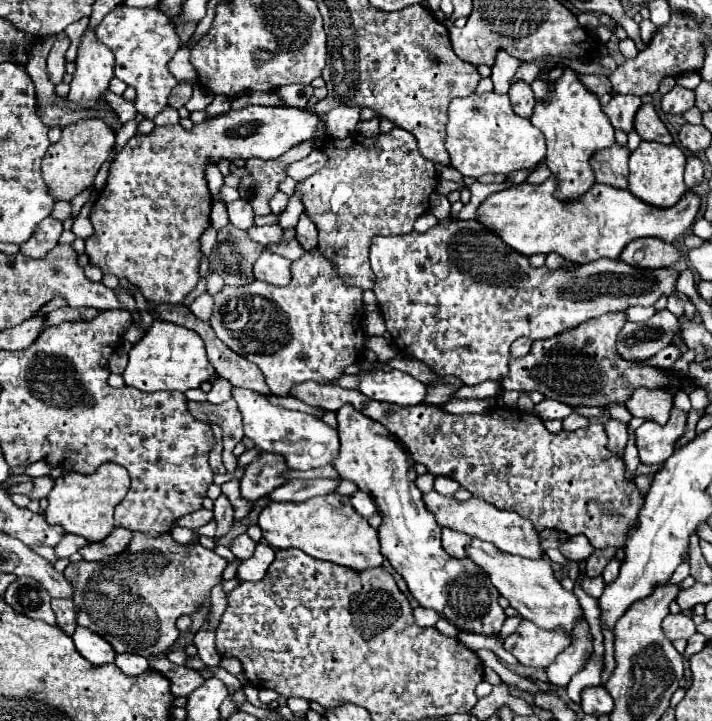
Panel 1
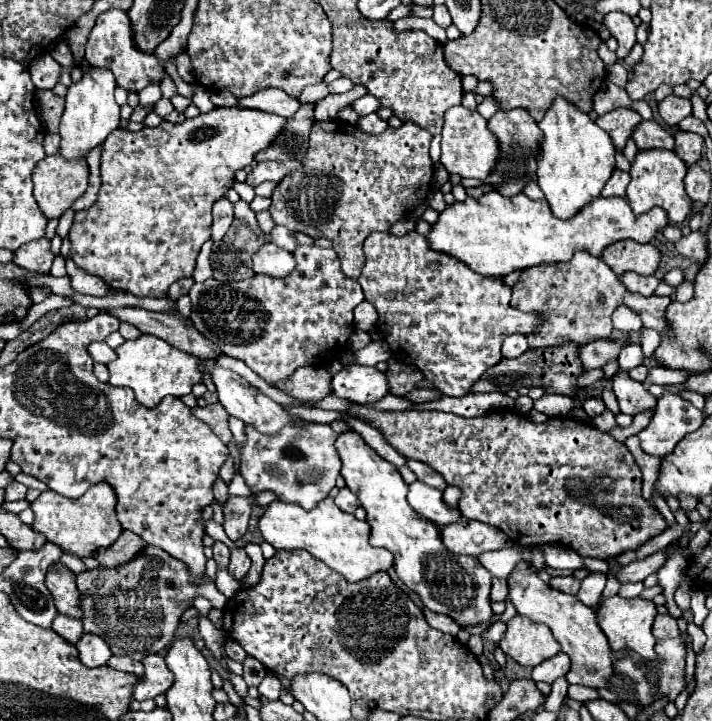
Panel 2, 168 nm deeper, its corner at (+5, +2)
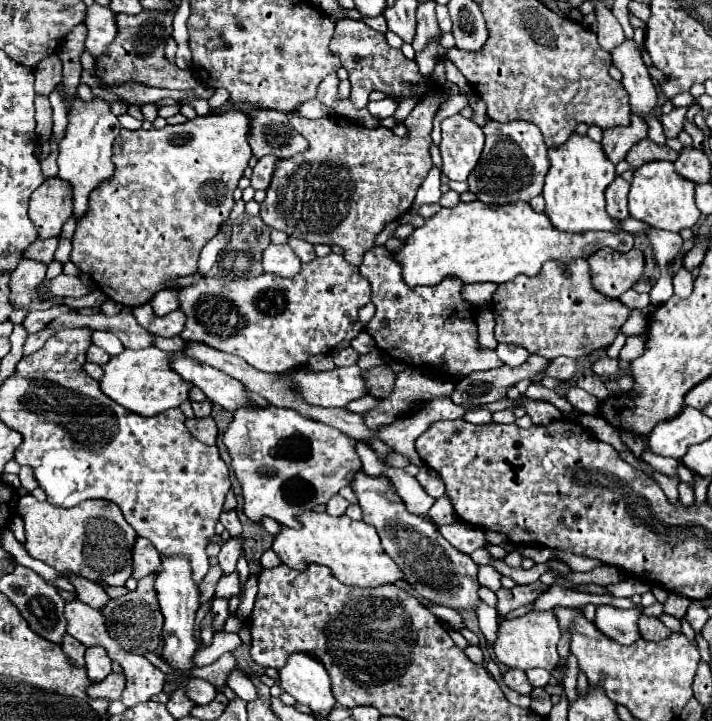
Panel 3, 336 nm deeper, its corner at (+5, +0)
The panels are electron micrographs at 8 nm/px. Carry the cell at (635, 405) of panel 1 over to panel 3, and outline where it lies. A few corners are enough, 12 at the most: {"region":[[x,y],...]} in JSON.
{"region":[[598,359],[594,363],[596,375],[618,375],[618,359]]}

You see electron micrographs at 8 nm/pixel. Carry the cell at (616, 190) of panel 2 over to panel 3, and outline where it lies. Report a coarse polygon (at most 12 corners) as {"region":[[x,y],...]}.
{"region":[[622,177],[606,187],[606,213],[628,217],[628,187]]}

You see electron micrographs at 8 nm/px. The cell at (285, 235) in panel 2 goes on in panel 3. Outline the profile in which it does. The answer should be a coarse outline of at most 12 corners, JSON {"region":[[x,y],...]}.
{"region":[[290,237],[290,249],[304,263],[316,257],[312,245]]}

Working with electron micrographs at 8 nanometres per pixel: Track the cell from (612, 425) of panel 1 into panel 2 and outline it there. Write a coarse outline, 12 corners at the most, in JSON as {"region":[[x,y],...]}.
{"region":[[588,397],[582,409],[596,417],[606,409],[600,397]]}

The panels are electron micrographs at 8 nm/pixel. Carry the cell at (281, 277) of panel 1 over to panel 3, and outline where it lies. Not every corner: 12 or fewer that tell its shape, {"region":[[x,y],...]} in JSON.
{"region":[[270,245],[264,273],[296,275],[302,261],[288,245]]}

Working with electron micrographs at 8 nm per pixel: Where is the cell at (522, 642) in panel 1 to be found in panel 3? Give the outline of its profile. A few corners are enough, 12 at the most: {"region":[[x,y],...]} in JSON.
{"region":[[552,611],[502,621],[494,653],[512,669],[558,665]]}

